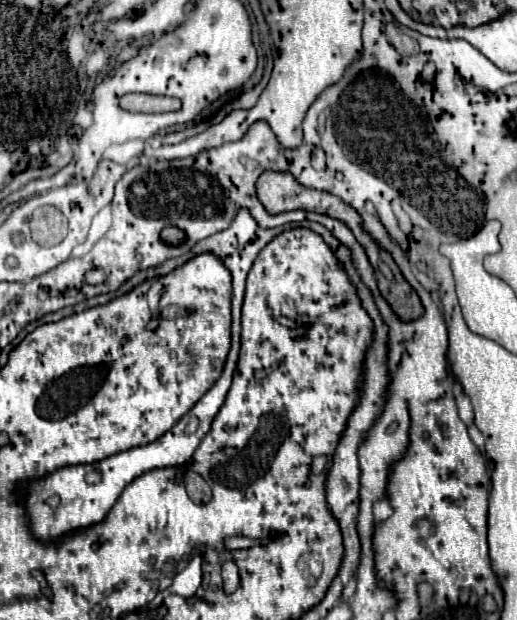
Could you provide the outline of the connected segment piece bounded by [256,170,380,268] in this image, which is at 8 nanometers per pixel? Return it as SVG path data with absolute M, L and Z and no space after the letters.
M266 170L258 182L256 182L256 190L258 190L258 198L260 202L264 204L264 208L270 212L270 214L280 214L280 212L288 212L288 210L312 210L312 212L322 212L322 214L328 214L332 218L338 218L342 220L352 232L354 236L358 238L358 242L366 248L366 254L370 258L370 262L374 264L374 268L378 268L380 264L380 248L376 246L376 242L370 238L370 234L362 228L362 218L360 214L348 206L344 200L340 200L338 196L330 194L330 192L322 192L322 190L312 190L312 188L306 188L302 186L290 172L274 172L274 170Z

